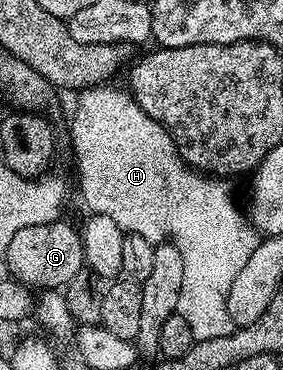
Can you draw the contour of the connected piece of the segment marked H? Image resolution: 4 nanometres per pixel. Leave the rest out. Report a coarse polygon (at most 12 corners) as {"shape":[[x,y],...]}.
{"shape":[[129,90],[77,96],[86,211],[171,242],[195,340],[234,331],[260,242]]}

